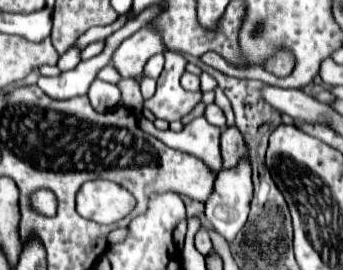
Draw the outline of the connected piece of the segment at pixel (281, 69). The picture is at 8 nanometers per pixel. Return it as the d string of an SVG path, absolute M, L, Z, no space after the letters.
M278 48L270 58L264 60L264 70L276 76L288 76L294 70L294 54L286 48Z

